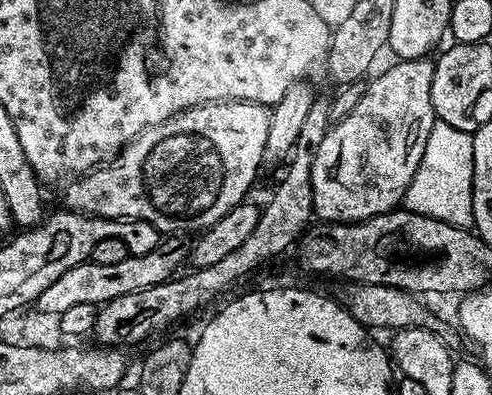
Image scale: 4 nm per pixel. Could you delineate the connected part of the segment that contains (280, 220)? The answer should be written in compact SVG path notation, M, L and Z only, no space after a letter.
M315 100L311 104L311 112L303 128L299 132L299 140L295 140L293 152L288 159L289 171L281 182L281 187L269 198L269 203L261 206L259 224L255 232L247 236L241 247L228 253L217 264L211 264L205 269L194 269L193 274L186 278L178 277L163 284L155 284L155 288L147 288L143 292L127 292L127 296L119 296L106 312L98 313L97 322L93 326L92 337L102 346L130 348L136 342L157 334L168 328L172 322L180 320L184 314L205 306L220 290L228 288L232 282L245 277L251 270L265 265L272 258L285 254L296 247L299 239L310 229L314 221L313 189L311 188L311 168L315 160L315 152L319 152L319 144L323 144L323 136L327 136L331 125L329 120L330 103Z

